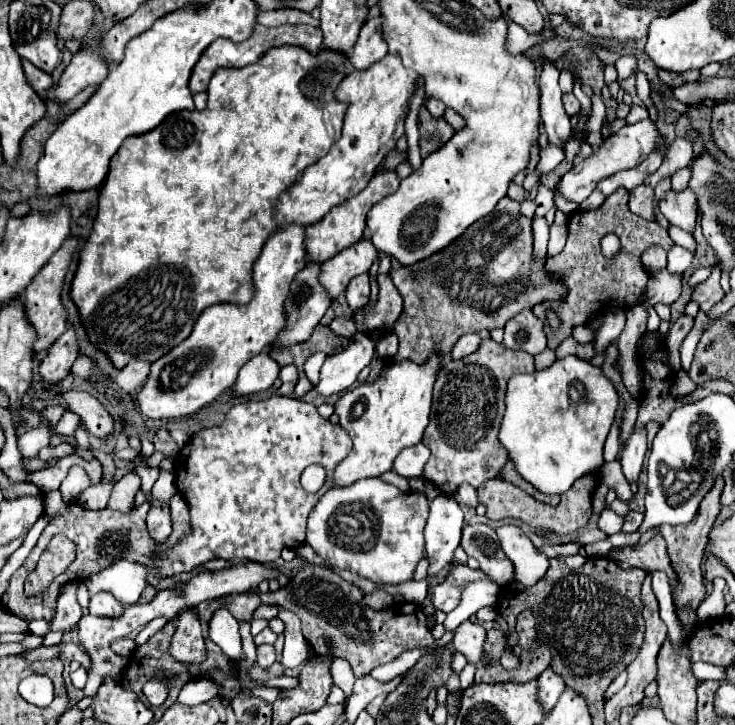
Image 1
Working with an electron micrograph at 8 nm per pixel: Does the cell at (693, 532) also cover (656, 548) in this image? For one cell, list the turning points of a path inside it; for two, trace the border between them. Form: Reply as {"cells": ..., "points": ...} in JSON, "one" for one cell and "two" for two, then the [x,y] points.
{"cells":"two","points":[[639,545],[645,545],[655,535],[661,535],[666,540],[667,552],[671,557],[673,568],[677,571],[677,574],[680,575],[680,581]]}

